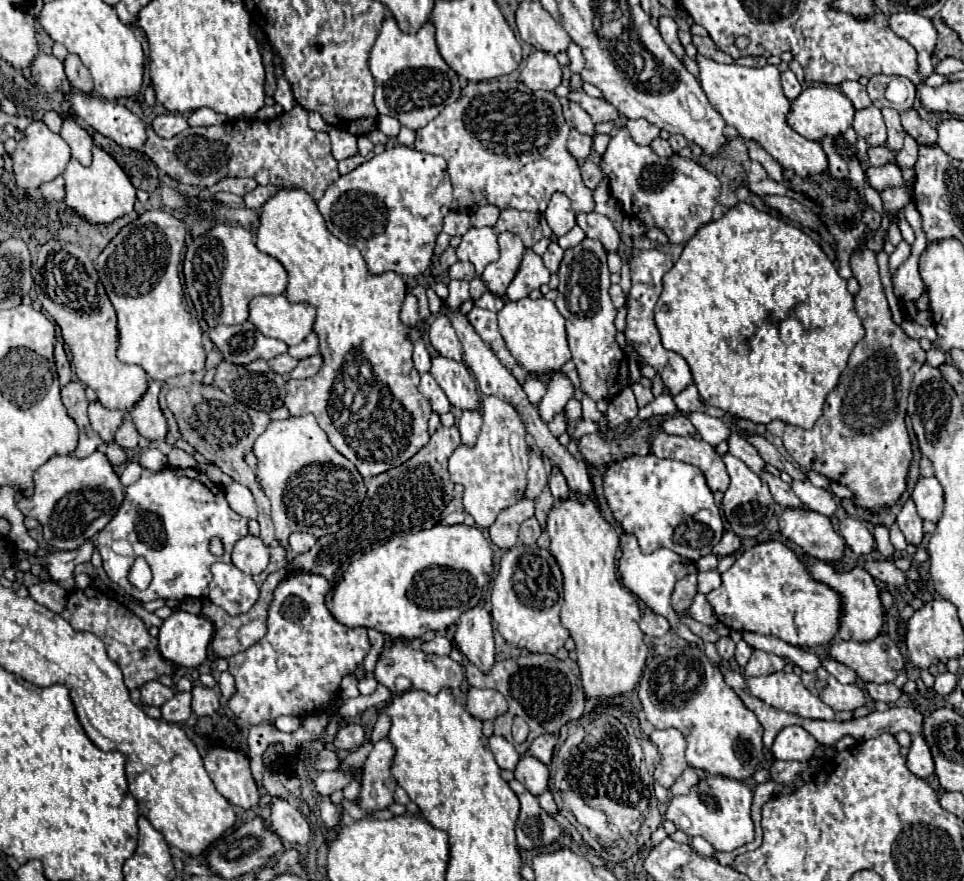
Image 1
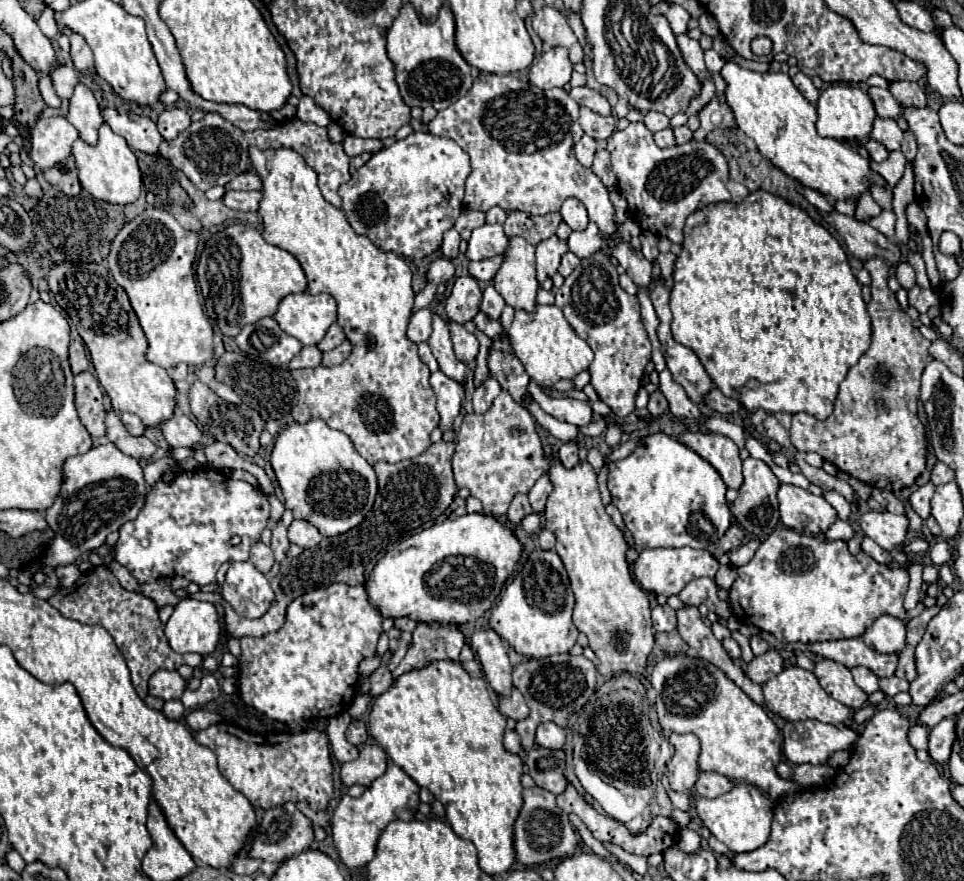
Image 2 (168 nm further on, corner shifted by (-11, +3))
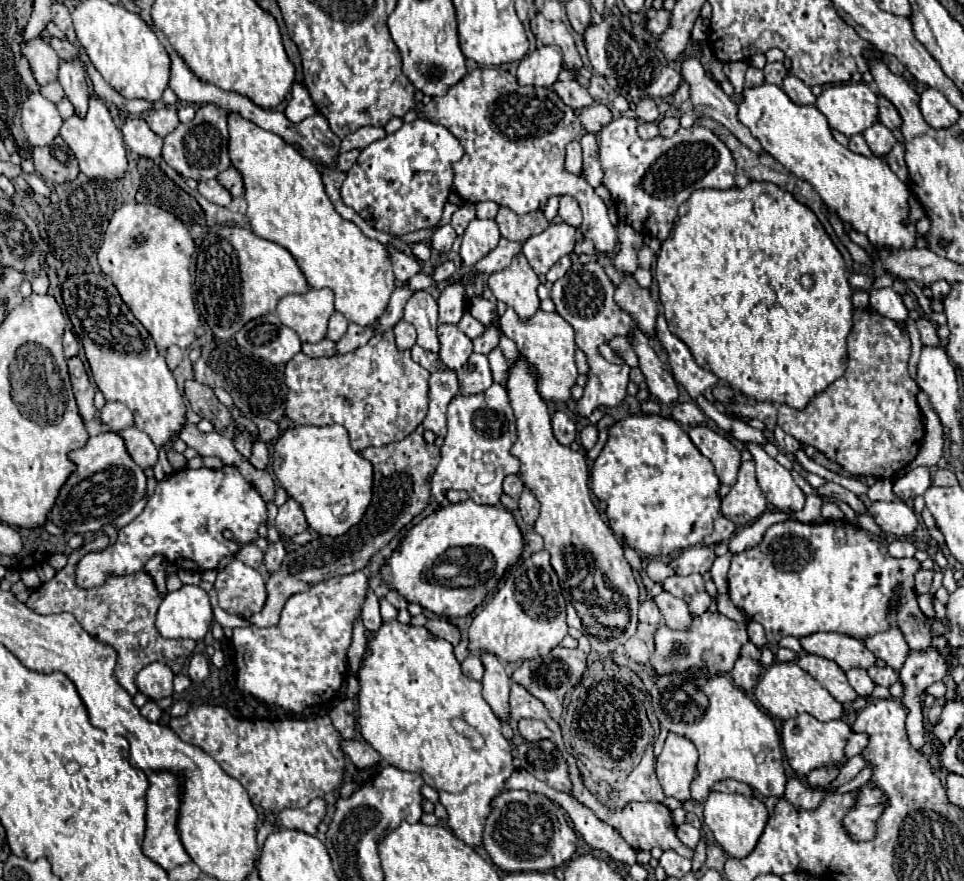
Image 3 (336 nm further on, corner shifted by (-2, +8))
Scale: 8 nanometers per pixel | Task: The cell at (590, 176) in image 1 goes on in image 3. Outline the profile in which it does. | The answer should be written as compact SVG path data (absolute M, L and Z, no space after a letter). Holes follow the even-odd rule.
M586 133L580 137L580 145L584 151L584 179L592 185L598 187L602 185L602 167L600 167L600 159L598 159L598 145L596 145L596 137L592 133Z

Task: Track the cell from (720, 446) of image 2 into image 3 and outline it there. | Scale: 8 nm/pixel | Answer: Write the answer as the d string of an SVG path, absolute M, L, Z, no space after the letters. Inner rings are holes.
M692 427L688 429L688 435L698 451L712 461L720 483L734 485L742 463L738 447L708 427Z

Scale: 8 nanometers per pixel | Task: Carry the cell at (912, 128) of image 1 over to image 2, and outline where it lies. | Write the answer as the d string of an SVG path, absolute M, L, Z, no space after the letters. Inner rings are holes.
M907 80L893 82L889 86L889 90L901 106L919 106L921 108L921 106L927 104L925 102L925 92L917 82L907 82Z

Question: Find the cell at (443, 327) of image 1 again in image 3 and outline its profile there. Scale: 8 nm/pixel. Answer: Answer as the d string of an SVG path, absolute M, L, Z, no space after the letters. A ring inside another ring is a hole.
M440 325L438 327L438 339L440 339L440 359L448 369L460 369L468 357L472 355L472 339L466 337L458 325Z

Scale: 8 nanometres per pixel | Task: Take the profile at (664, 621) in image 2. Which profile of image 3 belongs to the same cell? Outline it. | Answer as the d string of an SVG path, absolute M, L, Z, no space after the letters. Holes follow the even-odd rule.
M646 599L646 601L640 605L638 618L639 621L646 621L646 623L650 623L650 625L662 623L660 609L658 609L658 605L656 605L652 599Z

